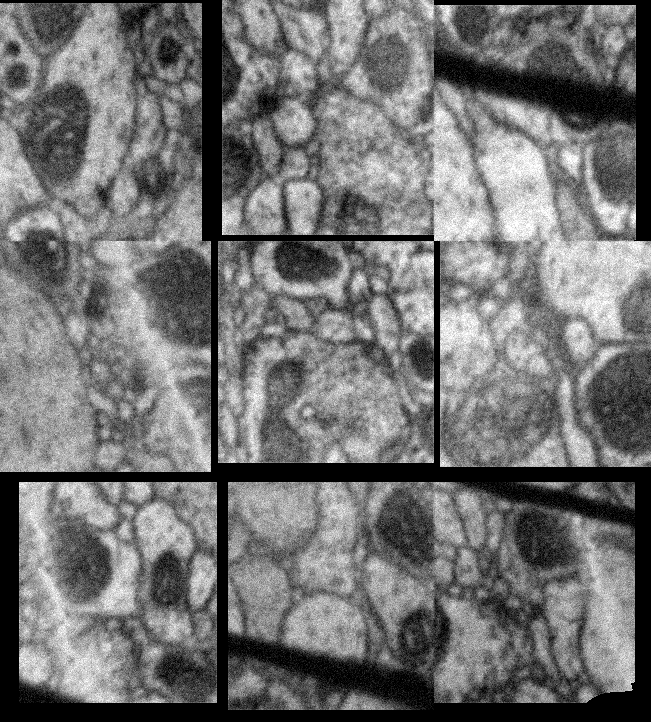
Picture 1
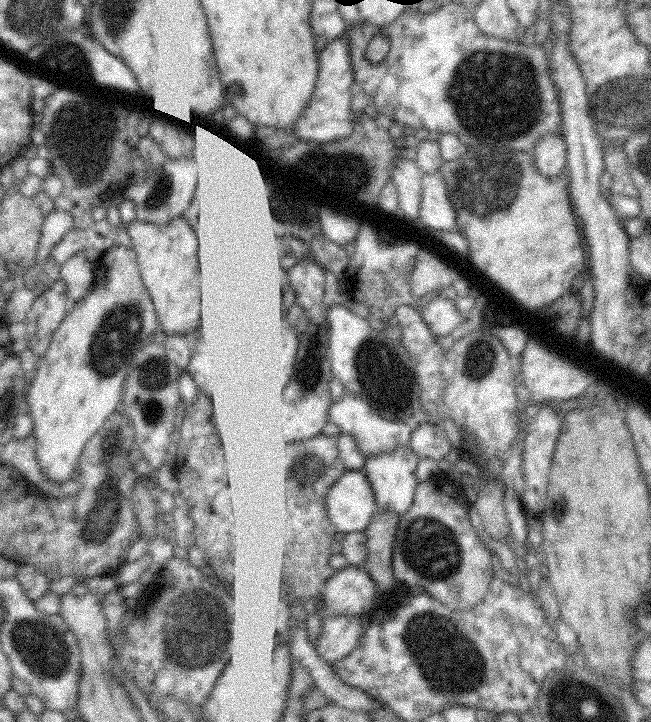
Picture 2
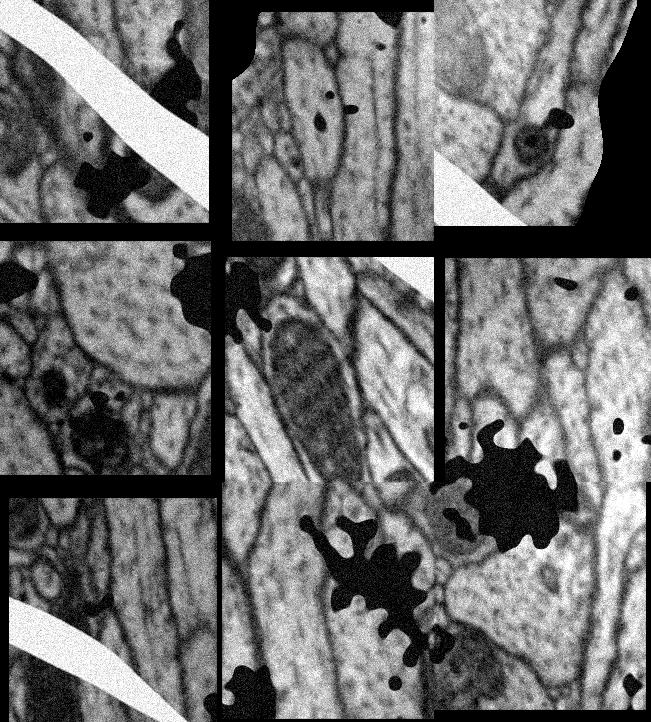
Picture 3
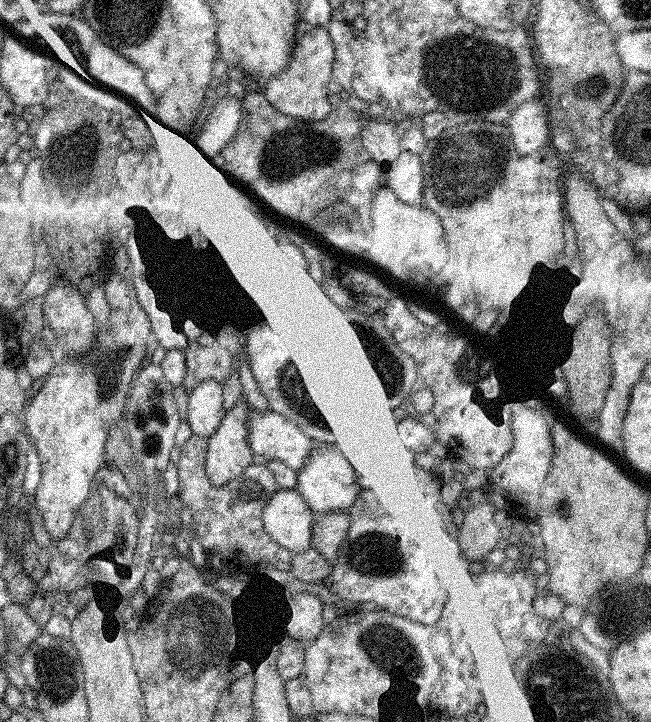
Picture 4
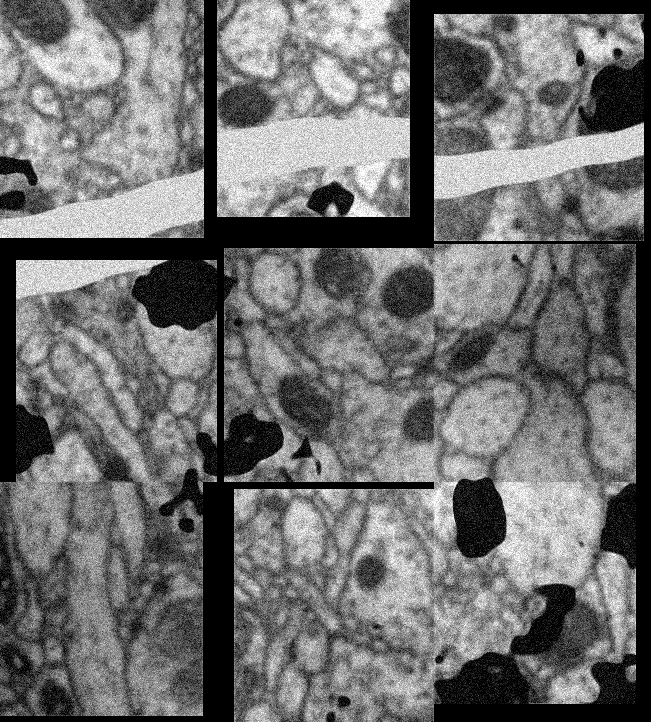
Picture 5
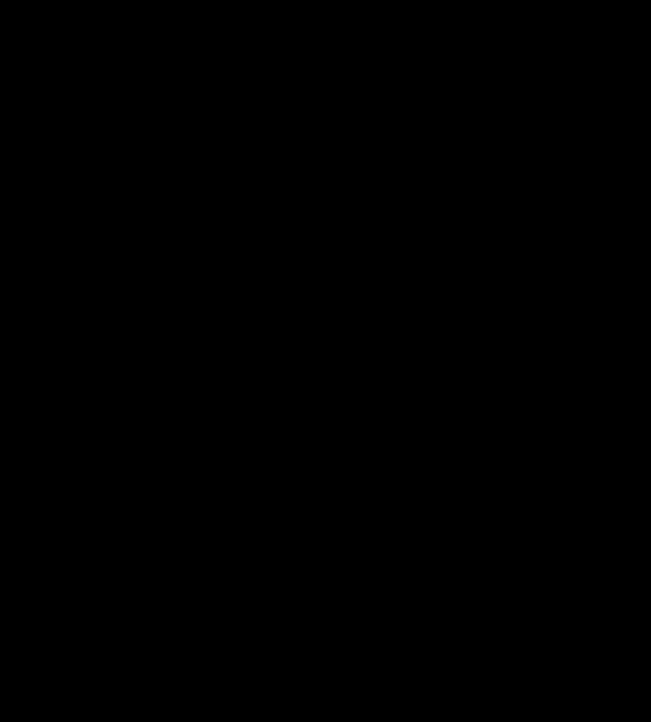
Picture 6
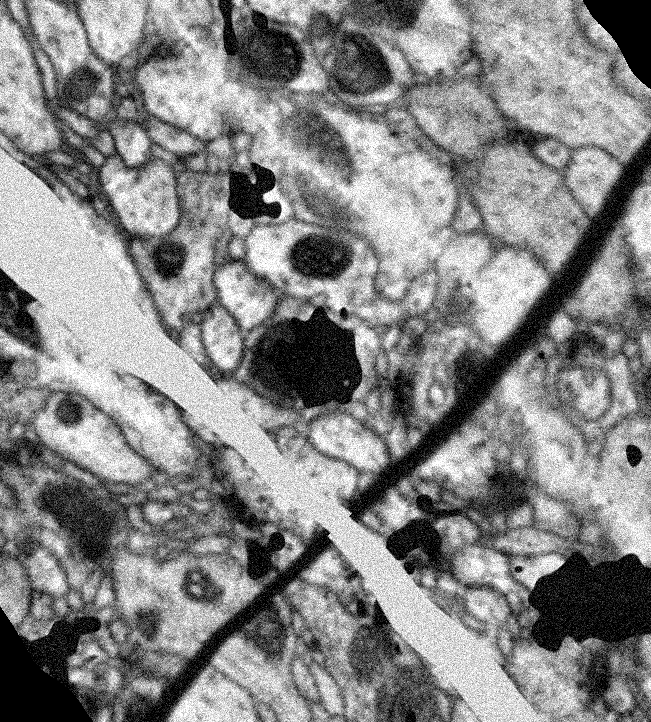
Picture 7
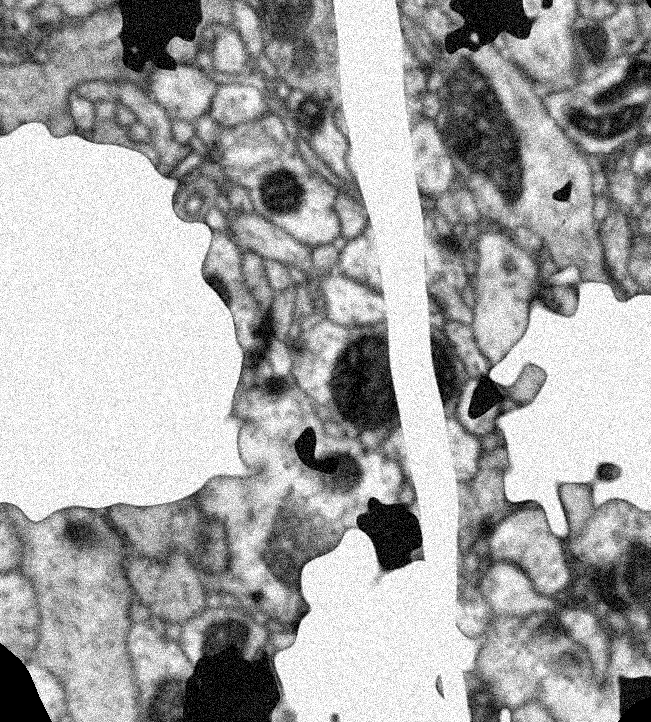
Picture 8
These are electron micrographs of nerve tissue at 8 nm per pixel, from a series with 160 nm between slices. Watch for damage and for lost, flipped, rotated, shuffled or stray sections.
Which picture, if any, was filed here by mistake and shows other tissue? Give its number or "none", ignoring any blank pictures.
3

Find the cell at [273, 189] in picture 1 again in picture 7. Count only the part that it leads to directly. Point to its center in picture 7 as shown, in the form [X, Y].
[338, 435]

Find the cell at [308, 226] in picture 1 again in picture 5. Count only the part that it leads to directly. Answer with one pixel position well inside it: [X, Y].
[305, 534]

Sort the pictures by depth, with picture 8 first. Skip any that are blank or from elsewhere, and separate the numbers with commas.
8, 7, 5, 4, 2, 1

